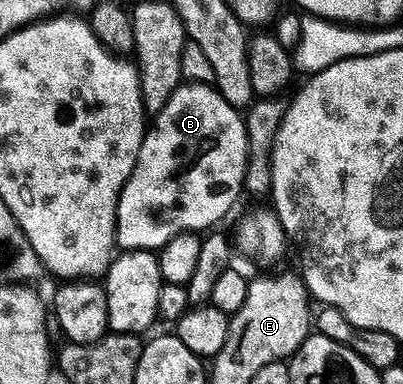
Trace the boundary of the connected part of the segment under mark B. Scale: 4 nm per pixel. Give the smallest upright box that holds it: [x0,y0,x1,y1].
[114,83,246,251]

